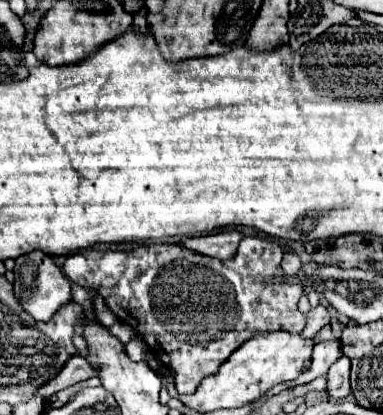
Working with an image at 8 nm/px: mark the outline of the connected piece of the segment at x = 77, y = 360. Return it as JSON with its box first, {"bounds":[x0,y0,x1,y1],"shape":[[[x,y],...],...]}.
{"bounds":[42,355,98,397],"shape":[[[74,355],[64,369],[58,373],[58,377],[54,377],[54,381],[50,381],[50,385],[46,385],[46,389],[42,389],[42,393],[46,393],[46,397],[52,397],[54,393],[68,389],[80,381],[86,381],[90,377],[98,377],[98,369],[94,369],[86,357],[82,355]]]}

